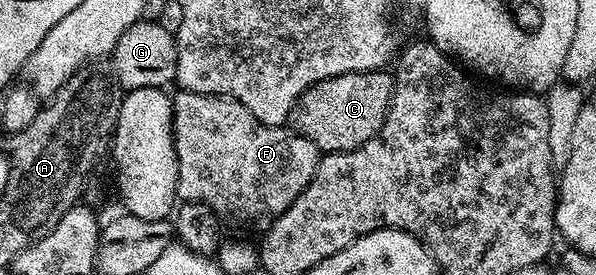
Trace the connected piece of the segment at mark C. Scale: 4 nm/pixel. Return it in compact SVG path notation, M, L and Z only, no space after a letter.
M391 71L347 72L326 78L307 88L292 108L290 127L302 138L310 138L321 153L349 152L362 146L384 125L392 101Z

